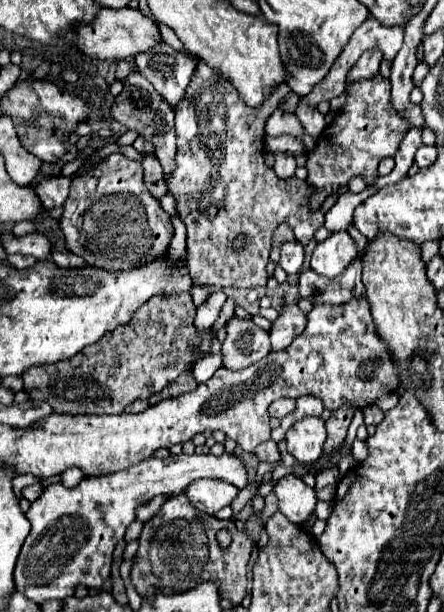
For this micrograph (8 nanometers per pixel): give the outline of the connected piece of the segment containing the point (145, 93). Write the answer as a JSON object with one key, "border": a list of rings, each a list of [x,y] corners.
{"border":[[[139,72],[131,74],[125,82],[123,82],[123,92],[119,98],[115,98],[115,104],[111,108],[113,118],[125,126],[127,130],[135,130],[139,136],[147,138],[149,142],[153,142],[155,146],[155,156],[163,166],[163,176],[165,180],[171,178],[171,174],[175,172],[175,124],[173,124],[173,108],[169,106],[169,102],[149,84],[149,80],[145,76],[141,76]]]}

